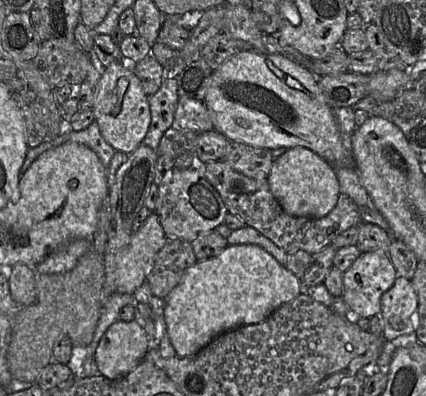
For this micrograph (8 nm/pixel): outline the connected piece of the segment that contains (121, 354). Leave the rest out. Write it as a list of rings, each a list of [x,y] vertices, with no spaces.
[[[136,320],[117,321],[108,328],[95,351],[98,371],[104,377],[118,380],[133,371],[148,350],[147,333]]]

